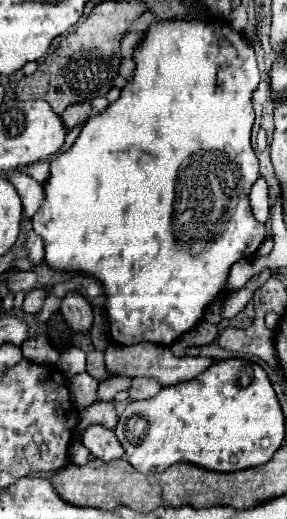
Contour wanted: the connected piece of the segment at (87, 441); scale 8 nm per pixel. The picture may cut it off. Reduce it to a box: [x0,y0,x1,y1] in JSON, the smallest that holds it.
[83,426,123,460]

